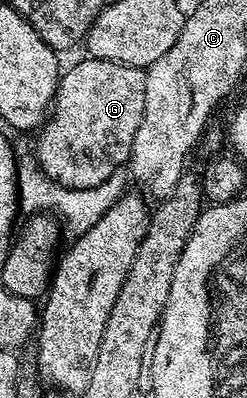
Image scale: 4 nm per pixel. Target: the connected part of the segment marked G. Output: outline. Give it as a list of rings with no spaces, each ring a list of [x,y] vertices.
[[[89,56],[73,69],[65,68],[56,88],[50,116],[38,130],[35,160],[49,180],[64,189],[98,187],[114,175],[114,171],[125,168],[132,155],[134,135],[138,135],[138,123],[142,123],[142,111],[146,107],[146,75],[138,67],[130,67],[113,61],[103,61]]]

